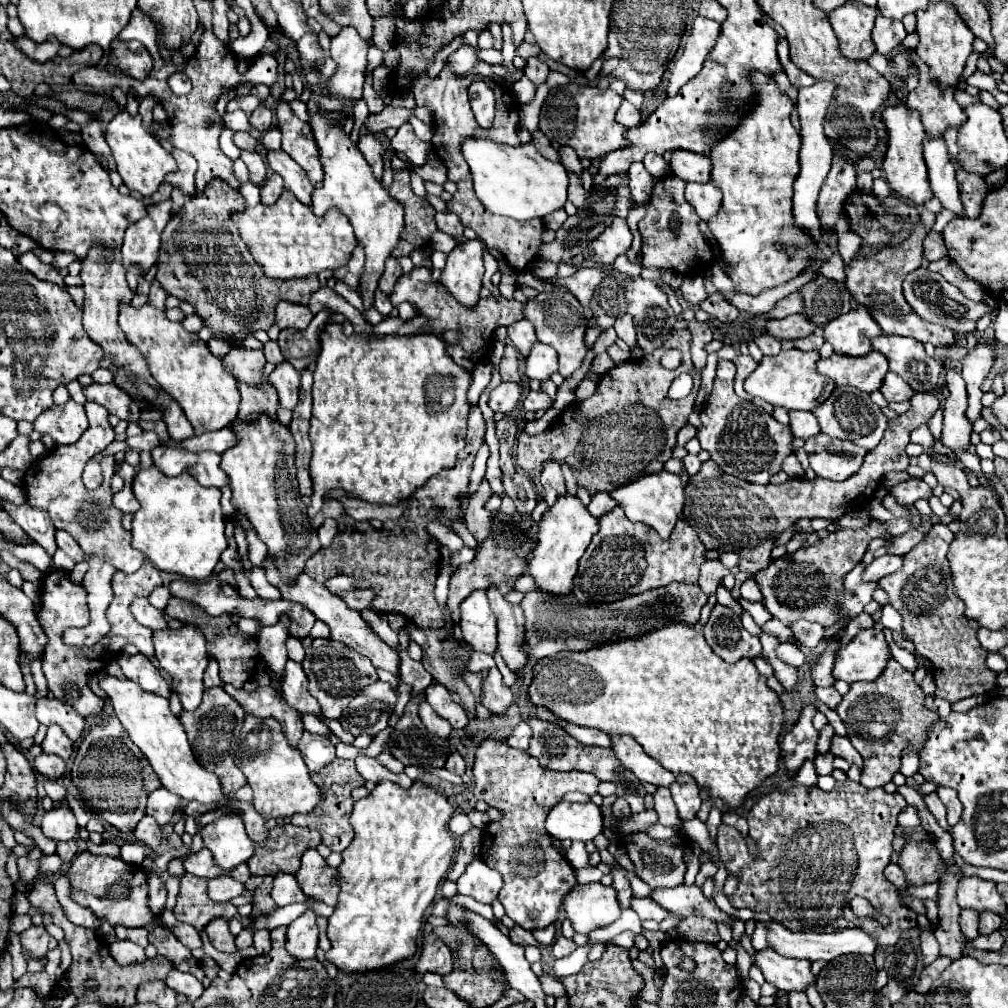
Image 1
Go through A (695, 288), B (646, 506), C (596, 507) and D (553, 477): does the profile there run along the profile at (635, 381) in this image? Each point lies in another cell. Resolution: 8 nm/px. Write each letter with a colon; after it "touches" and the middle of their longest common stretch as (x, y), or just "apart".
A: apart
B: touches (636, 478)
C: touches (600, 492)
D: touches (548, 461)

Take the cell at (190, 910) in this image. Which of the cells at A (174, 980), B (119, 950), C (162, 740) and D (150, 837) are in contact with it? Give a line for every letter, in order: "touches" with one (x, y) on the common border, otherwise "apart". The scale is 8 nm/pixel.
A: apart
B: apart
C: apart
D: apart

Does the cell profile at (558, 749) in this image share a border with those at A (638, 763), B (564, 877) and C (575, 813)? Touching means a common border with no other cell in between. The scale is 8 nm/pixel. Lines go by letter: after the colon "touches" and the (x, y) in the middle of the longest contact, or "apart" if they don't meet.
A: touches (615, 755)
B: touches (561, 770)
C: apart

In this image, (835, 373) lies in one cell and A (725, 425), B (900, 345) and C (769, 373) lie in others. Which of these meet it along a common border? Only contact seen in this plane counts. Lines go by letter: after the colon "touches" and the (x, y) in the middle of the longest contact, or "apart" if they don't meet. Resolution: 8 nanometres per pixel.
A: apart
B: touches (883, 356)
C: touches (822, 374)

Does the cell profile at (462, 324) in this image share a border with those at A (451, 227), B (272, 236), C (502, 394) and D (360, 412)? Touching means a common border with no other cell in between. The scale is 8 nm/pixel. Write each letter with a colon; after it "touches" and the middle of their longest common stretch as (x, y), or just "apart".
A: apart
B: apart
C: apart
D: touches (447, 351)

